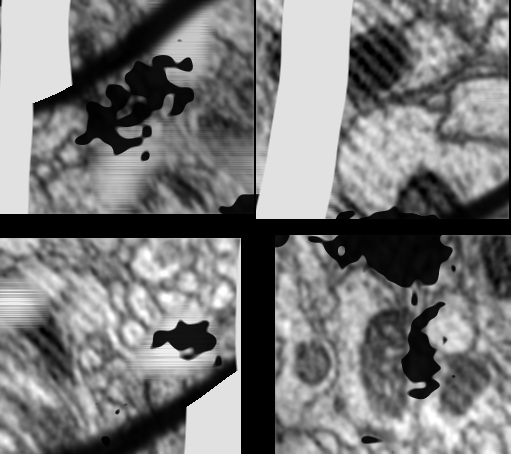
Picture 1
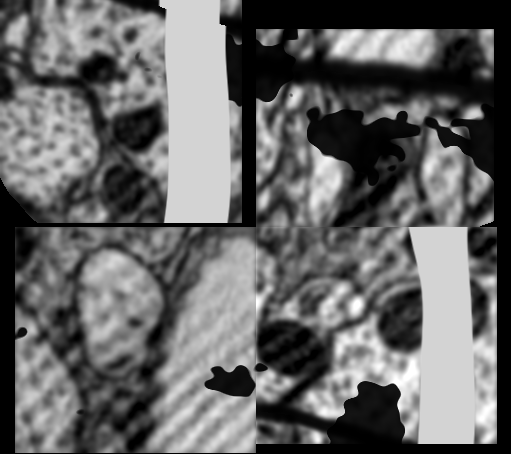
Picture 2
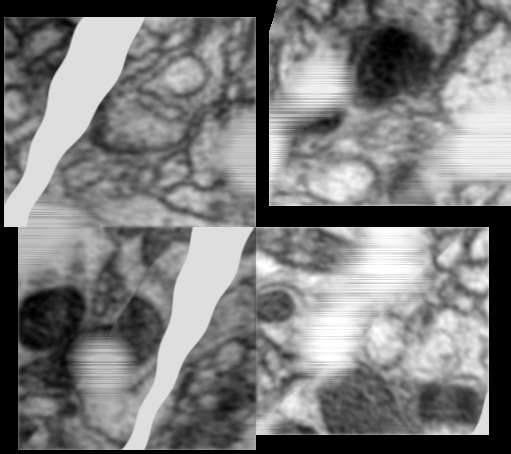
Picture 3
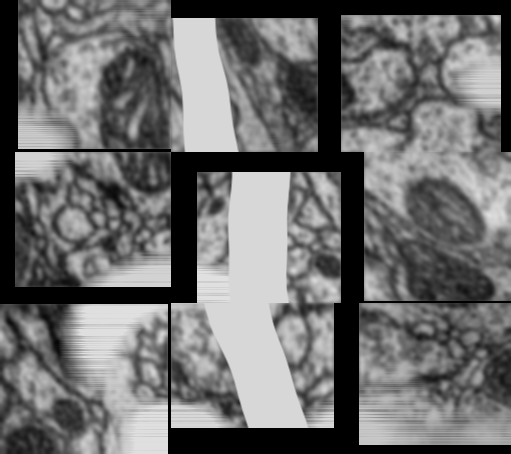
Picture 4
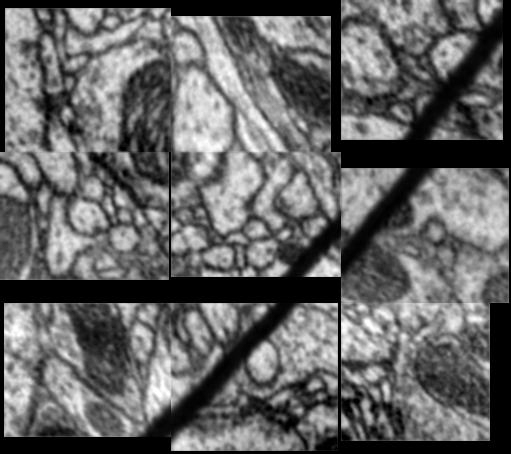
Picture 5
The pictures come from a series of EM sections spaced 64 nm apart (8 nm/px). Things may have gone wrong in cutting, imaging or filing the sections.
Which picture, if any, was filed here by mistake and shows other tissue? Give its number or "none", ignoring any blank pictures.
2

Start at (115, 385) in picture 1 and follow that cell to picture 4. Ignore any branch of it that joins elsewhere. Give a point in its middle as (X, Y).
(150, 373)

